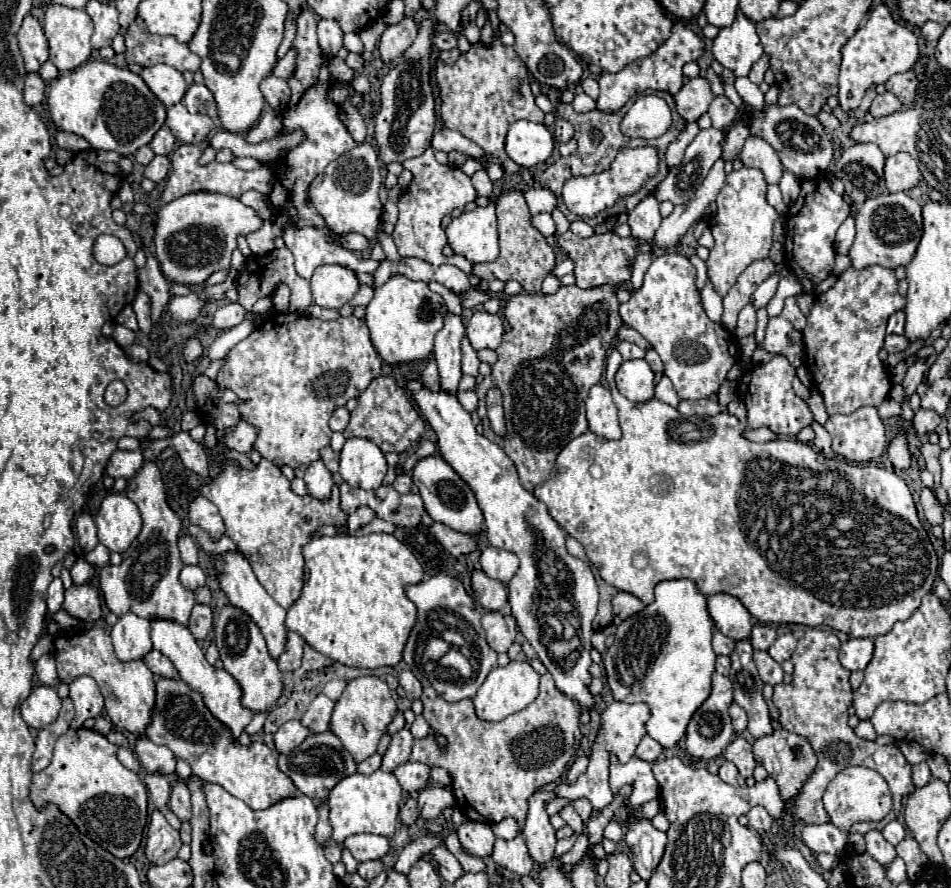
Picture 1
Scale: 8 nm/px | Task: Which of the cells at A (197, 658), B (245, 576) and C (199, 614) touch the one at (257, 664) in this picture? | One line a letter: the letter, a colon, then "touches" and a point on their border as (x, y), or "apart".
A: touches (239, 690)
B: touches (258, 627)
C: touches (213, 624)

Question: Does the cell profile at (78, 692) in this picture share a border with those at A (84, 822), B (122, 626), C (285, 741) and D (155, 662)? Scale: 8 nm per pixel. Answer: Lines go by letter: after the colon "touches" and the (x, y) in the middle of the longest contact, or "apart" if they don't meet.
A: touches (75, 729)
B: apart
C: apart
D: apart

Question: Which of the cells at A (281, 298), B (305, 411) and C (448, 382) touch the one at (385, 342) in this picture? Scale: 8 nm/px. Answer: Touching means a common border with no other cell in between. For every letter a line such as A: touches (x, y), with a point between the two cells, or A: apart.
A: apart
B: touches (371, 341)
C: touches (438, 331)

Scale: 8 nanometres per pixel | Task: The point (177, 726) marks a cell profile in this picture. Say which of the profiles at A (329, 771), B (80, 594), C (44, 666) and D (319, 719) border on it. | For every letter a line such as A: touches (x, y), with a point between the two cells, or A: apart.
A: touches (285, 773)
B: apart
C: apart
D: apart

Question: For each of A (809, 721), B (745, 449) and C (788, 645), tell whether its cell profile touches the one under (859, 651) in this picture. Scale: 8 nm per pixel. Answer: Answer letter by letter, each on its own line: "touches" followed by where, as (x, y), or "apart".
A: touches (840, 662)
B: touches (862, 637)
C: apart

